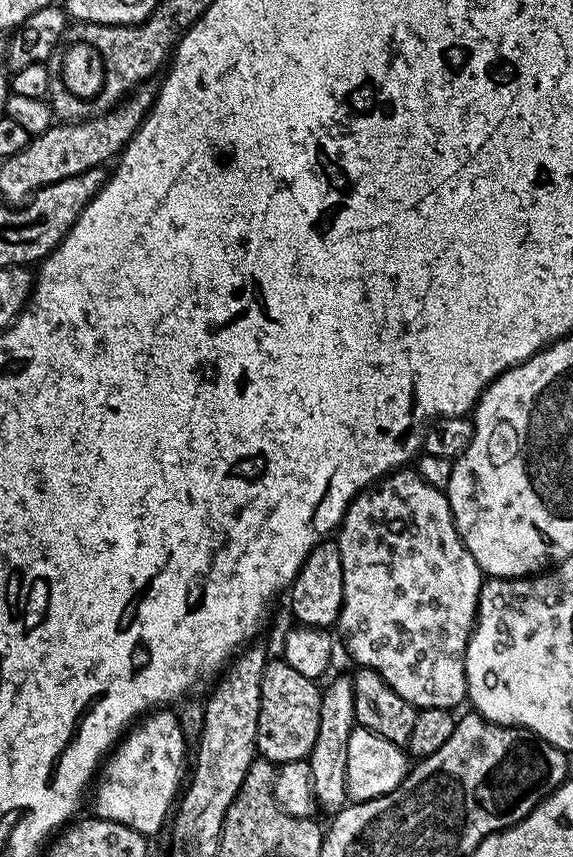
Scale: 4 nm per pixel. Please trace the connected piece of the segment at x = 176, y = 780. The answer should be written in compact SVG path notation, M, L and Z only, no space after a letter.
M152 710L139 722L133 723L99 769L94 784L96 797L92 800L95 815L102 820L130 826L145 838L152 838L163 826L164 819L166 824L181 791L180 775L186 772L184 747L184 732L175 711Z

